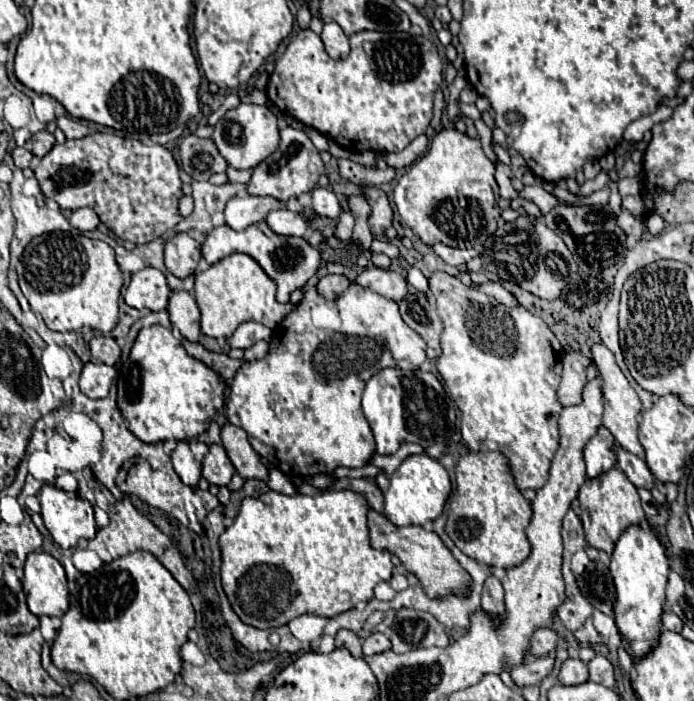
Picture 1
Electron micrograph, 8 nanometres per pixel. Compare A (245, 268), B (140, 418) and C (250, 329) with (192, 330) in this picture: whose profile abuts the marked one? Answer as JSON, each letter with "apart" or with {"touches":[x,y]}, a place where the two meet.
{"A":{"touches":[199,312]},"B":{"touches":[177,333]},"C":"apart"}

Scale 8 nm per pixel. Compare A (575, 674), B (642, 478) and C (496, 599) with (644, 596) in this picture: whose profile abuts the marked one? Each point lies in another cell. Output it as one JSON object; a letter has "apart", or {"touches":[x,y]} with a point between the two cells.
{"A":"apart","B":"apart","C":"apart"}

